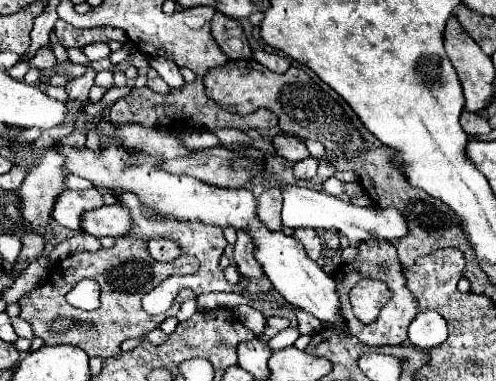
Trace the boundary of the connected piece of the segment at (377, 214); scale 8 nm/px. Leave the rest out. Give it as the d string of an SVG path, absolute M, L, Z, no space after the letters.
M280 184L280 188L284 192L284 226L290 226L290 228L310 226L310 228L324 228L324 230L334 228L340 234L348 236L348 240L352 242L362 242L370 238L390 242L396 238L404 238L408 234L408 222L396 208L378 208L378 206L358 208L348 200L336 198L300 184Z

